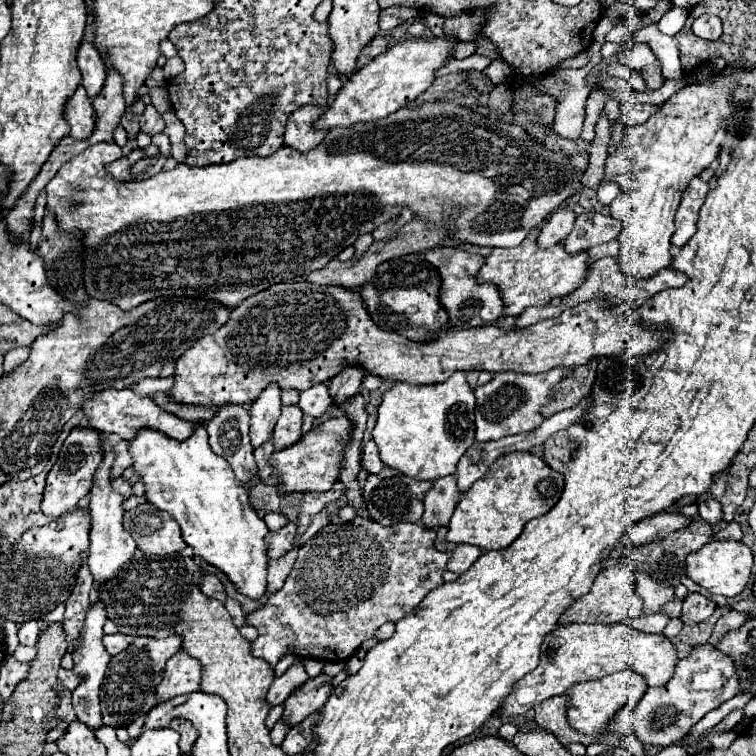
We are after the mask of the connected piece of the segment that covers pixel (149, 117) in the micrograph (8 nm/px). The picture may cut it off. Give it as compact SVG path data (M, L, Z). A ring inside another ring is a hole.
M152 104L146 106L144 114L140 116L140 132L146 132L146 134L158 134L164 130L164 120L162 116L156 112L156 108Z

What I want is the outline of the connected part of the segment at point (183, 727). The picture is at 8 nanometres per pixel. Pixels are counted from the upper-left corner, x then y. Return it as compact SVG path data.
M174 718L170 722L170 728L180 734L180 750L182 752L192 752L192 746L194 746L196 734L198 734L196 728L188 720L182 720L182 718Z

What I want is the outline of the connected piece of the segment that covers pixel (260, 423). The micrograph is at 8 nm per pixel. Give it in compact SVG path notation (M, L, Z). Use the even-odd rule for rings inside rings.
M268 384L264 392L254 400L250 406L250 440L252 446L260 446L264 440L270 438L270 432L274 430L274 424L280 416L280 386Z

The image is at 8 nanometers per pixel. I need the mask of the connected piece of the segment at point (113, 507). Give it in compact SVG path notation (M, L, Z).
M106 436L102 438L104 442L104 460L98 466L96 472L96 480L94 480L94 488L90 490L90 516L92 516L92 528L90 528L90 558L88 558L88 566L90 572L94 576L96 588L102 588L110 578L114 578L120 568L134 556L136 552L136 544L132 540L132 536L122 528L122 502L124 498L110 488L110 468L114 462L114 452L112 446L108 444Z

